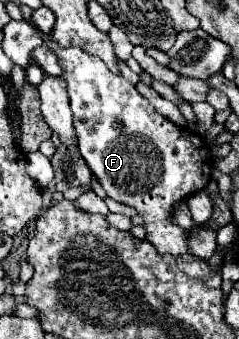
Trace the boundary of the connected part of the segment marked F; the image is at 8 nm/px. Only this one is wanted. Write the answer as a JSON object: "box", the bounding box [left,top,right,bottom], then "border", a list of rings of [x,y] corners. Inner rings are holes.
{"box":[46,37,212,257],"border":[[[46,37],[46,45],[56,51],[62,63],[62,79],[68,83],[68,95],[70,95],[70,107],[74,113],[74,129],[78,139],[78,149],[82,159],[88,163],[92,173],[100,179],[104,191],[108,197],[130,205],[136,209],[136,213],[144,219],[146,229],[146,241],[150,241],[160,255],[172,255],[182,257],[188,251],[186,243],[186,231],[174,223],[172,209],[178,201],[184,201],[192,197],[194,193],[202,191],[210,179],[212,179],[212,153],[208,143],[190,129],[180,129],[172,121],[164,119],[160,113],[154,111],[154,107],[136,91],[136,87],[124,79],[120,73],[112,73],[102,59],[96,59],[94,55],[88,55],[80,49],[64,49],[58,47],[58,43],[50,41]]]}

